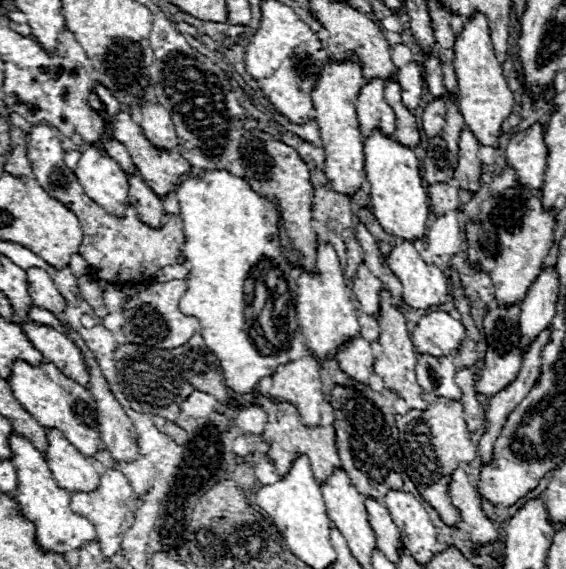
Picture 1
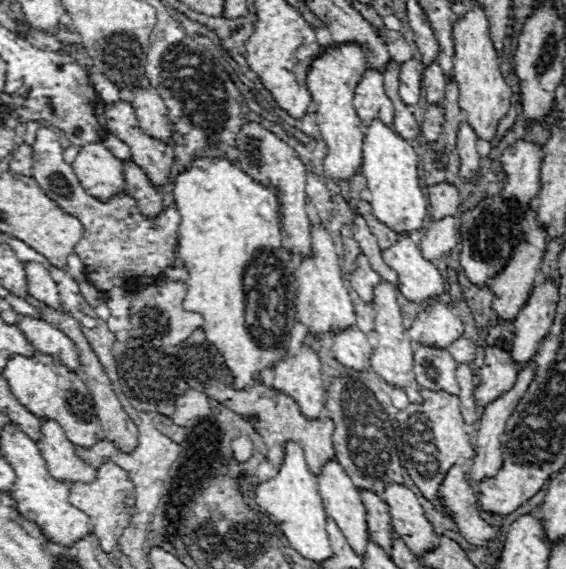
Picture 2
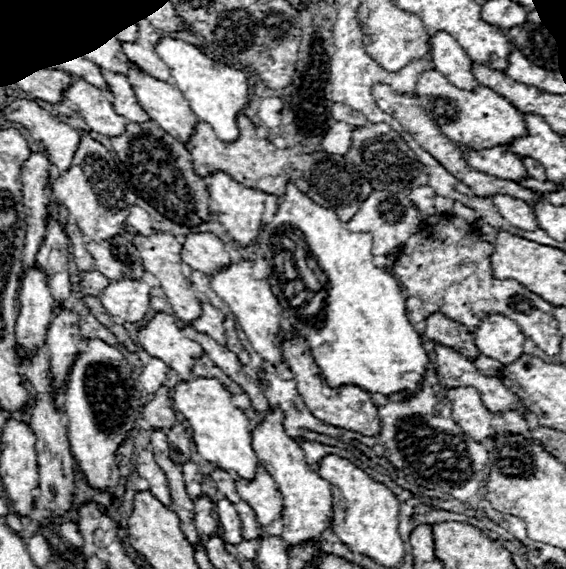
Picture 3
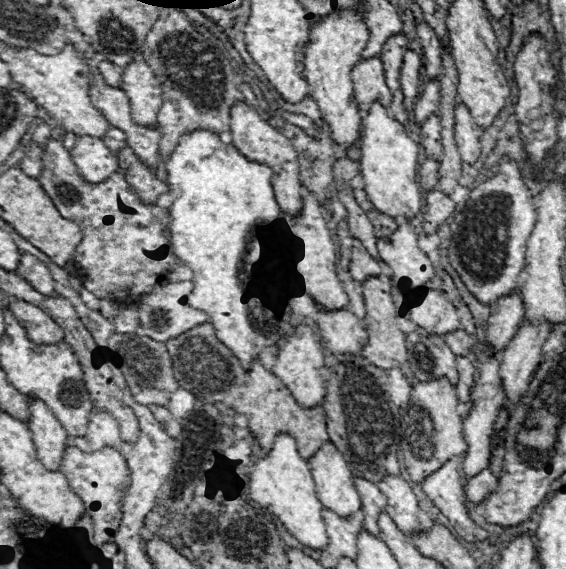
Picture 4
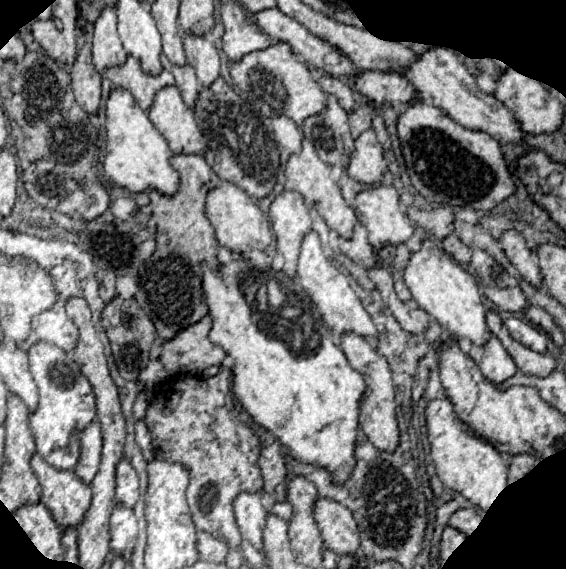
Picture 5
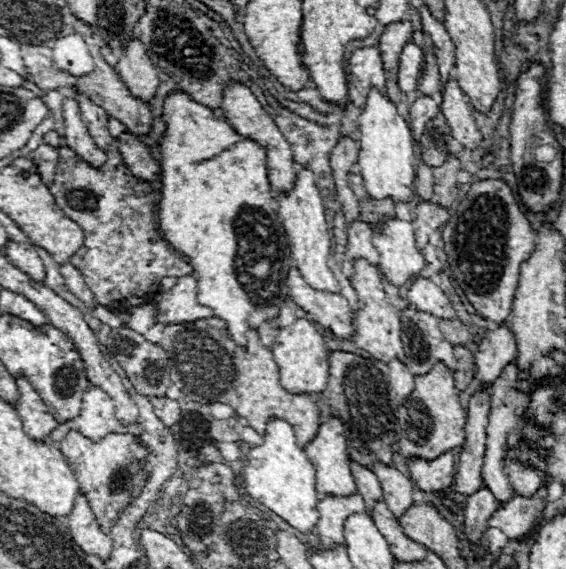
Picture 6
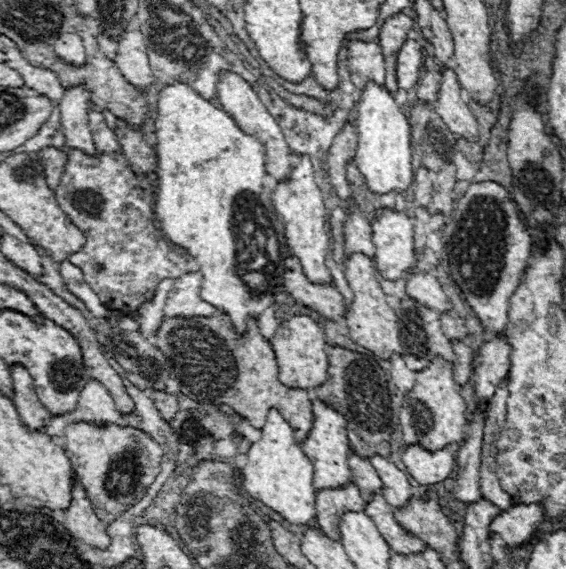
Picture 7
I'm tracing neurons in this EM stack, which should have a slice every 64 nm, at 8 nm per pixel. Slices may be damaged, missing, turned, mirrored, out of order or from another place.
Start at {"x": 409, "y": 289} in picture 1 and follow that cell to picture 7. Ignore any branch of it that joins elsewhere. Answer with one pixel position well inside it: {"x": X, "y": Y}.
{"x": 394, "y": 237}

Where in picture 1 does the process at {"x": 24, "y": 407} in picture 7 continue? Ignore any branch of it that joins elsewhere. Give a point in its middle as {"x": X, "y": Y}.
{"x": 77, "y": 475}

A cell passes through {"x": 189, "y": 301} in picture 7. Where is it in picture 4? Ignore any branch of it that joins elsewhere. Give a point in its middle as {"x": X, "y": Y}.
{"x": 163, "y": 314}

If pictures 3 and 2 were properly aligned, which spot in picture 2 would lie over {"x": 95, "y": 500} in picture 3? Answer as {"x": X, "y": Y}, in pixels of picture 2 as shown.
{"x": 530, "y": 140}

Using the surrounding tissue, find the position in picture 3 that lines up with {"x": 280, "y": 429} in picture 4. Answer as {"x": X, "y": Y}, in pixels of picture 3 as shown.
{"x": 240, "y": 147}

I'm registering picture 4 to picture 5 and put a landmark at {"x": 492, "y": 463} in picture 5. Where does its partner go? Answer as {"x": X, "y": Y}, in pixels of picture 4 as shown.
{"x": 291, "y": 9}

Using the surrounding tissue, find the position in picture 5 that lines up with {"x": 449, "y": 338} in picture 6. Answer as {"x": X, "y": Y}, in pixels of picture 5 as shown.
{"x": 354, "y": 125}

